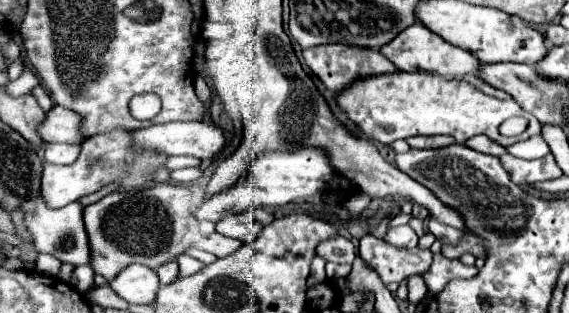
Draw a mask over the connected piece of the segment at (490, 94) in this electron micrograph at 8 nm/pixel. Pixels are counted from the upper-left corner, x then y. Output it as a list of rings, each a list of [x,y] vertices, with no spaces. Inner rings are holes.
[[[398,69],[378,77],[358,77],[350,89],[336,93],[336,103],[366,139],[374,139],[384,145],[414,135],[452,135],[456,143],[464,143],[466,139],[484,133],[506,147],[540,133],[538,119],[526,113],[507,93],[484,83],[476,75],[469,74],[460,79],[444,79],[442,75],[432,73],[406,73]],[[516,115],[528,119],[528,129],[518,137],[500,135],[500,123]]]

